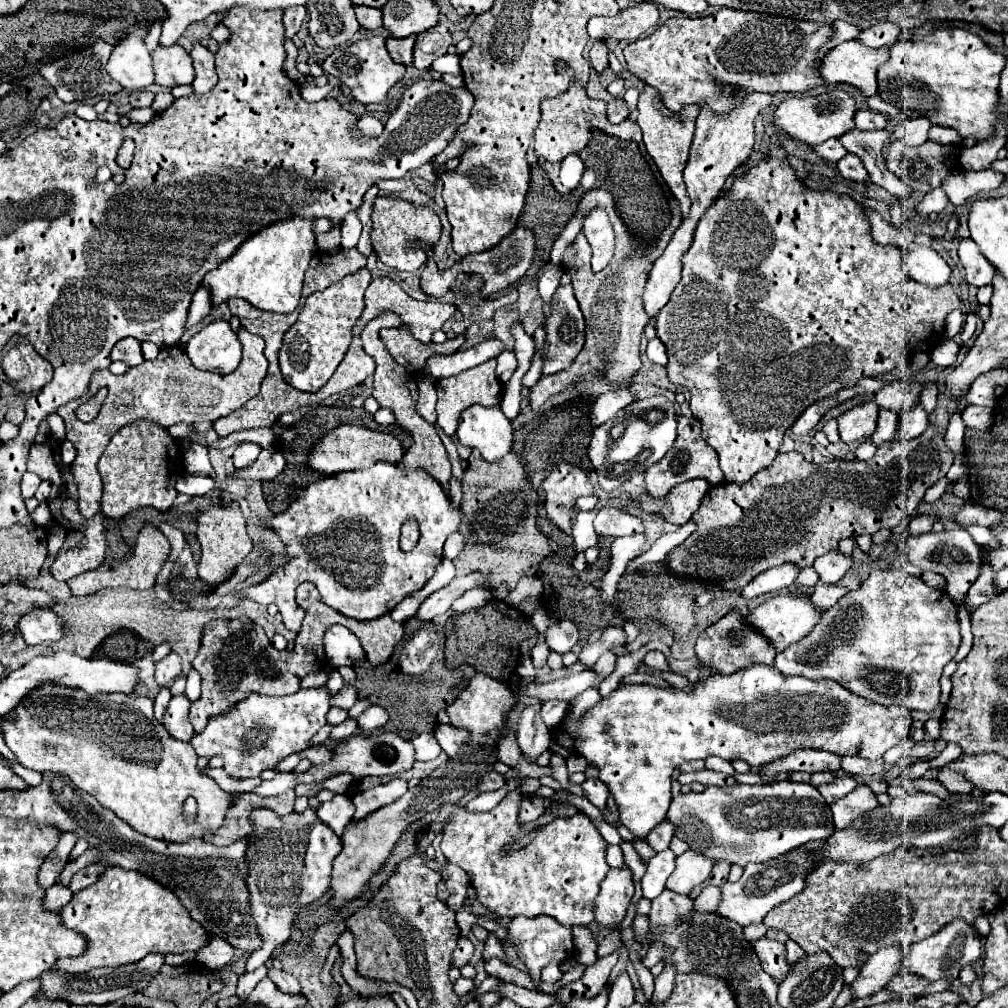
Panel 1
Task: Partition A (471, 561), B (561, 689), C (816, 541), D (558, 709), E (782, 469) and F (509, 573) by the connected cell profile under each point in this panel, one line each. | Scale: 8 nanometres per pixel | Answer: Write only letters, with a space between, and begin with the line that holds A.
A F
B
C E
D

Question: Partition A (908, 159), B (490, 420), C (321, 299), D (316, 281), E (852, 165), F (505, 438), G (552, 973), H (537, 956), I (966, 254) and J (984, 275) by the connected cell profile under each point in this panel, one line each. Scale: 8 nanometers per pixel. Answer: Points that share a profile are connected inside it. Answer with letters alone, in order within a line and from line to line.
A
B F
C
D
E
G
H
I J

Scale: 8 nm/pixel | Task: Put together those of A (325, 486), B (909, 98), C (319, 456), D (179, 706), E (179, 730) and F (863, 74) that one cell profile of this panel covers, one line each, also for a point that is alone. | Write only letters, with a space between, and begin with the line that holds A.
A
B
C
D E
F

